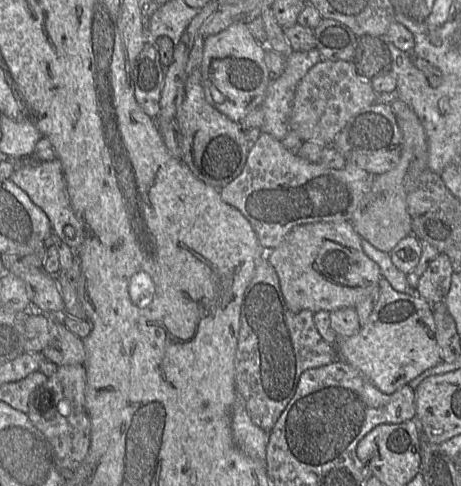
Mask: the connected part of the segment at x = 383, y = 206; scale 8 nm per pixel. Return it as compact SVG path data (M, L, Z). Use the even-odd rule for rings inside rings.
M410 108L399 113L396 120L402 132L399 162L392 170L374 176L370 190L364 195L349 221L361 239L386 253L390 253L401 239L411 234L411 217L407 210L406 197L414 188L420 174L429 170L427 135L418 116Z

